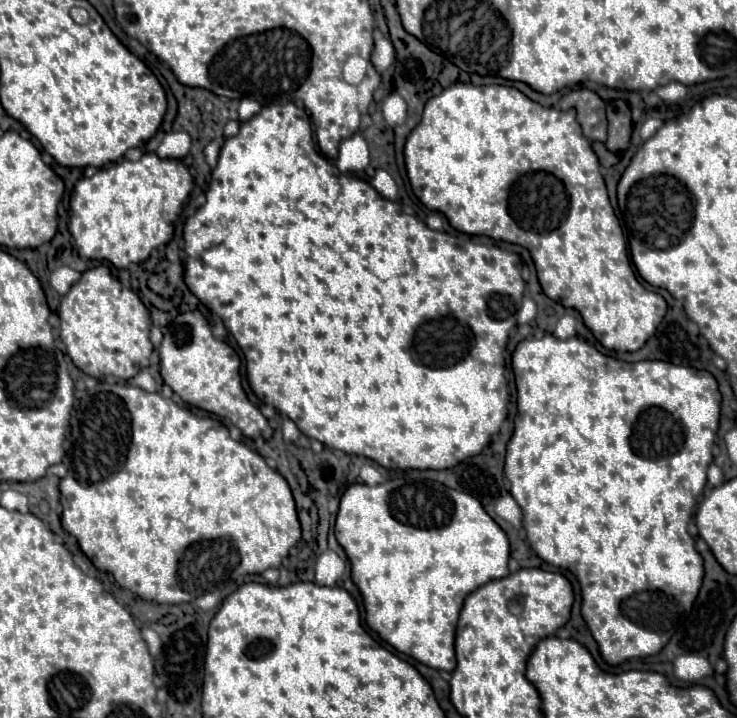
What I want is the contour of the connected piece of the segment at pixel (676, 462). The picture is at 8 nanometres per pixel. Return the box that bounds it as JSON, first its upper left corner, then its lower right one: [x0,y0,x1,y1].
[504,334,720,666]

